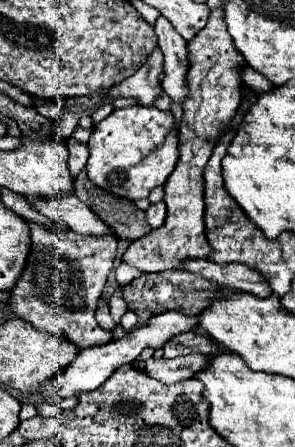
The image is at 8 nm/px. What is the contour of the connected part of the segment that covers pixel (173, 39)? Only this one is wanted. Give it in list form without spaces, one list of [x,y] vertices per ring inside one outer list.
[[[159,17],[155,23],[155,33],[159,39],[159,49],[163,53],[163,89],[175,103],[183,103],[189,97],[187,87],[187,71],[189,71],[189,59],[187,59],[187,41],[175,33],[173,25]]]

